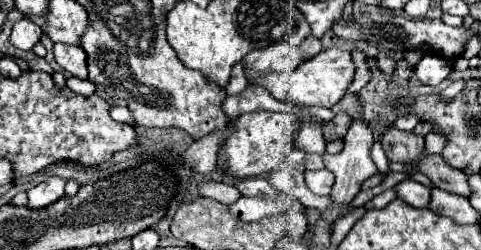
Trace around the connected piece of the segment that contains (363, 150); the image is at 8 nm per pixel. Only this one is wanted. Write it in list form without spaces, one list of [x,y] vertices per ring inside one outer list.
[[[346,94],[346,96],[332,108],[332,112],[334,112],[334,114],[348,114],[348,116],[350,116],[350,128],[348,128],[348,132],[346,132],[346,136],[344,136],[344,150],[342,150],[340,154],[328,154],[328,158],[324,158],[326,168],[328,168],[330,172],[334,172],[334,176],[336,176],[336,184],[334,184],[334,188],[332,188],[332,192],[330,192],[332,206],[330,206],[326,212],[322,212],[322,214],[324,214],[322,220],[330,226],[330,230],[334,228],[334,224],[336,224],[338,218],[342,218],[342,216],[346,216],[348,212],[354,210],[354,208],[350,208],[350,204],[352,204],[352,200],[356,198],[356,194],[360,192],[360,184],[362,184],[364,180],[368,180],[370,176],[378,174],[378,168],[376,168],[376,164],[374,164],[372,158],[370,158],[370,148],[372,148],[372,144],[374,144],[372,130],[368,128],[366,120],[362,118],[362,106],[358,104],[358,94]]]

